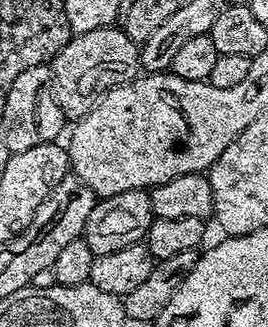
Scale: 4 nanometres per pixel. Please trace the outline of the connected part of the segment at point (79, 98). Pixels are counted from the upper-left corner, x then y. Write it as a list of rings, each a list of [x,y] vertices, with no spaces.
[[[112,24],[95,28],[94,31],[73,34],[51,63],[55,100],[65,119],[76,120],[87,116],[102,94],[138,77],[140,65],[138,43],[133,42],[120,25]]]

